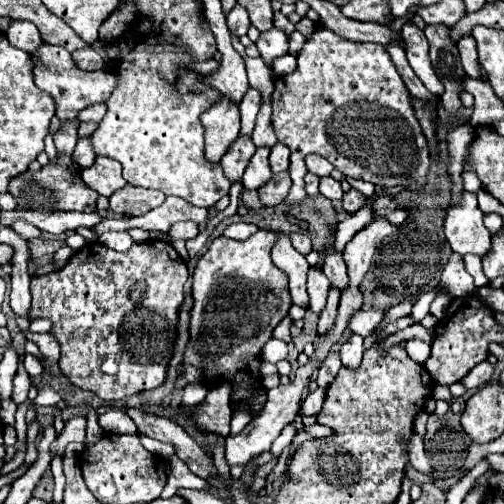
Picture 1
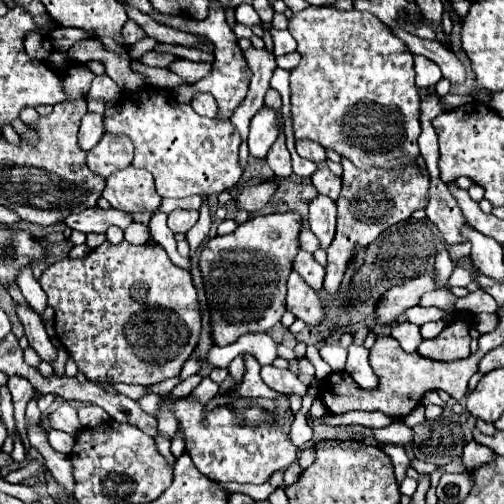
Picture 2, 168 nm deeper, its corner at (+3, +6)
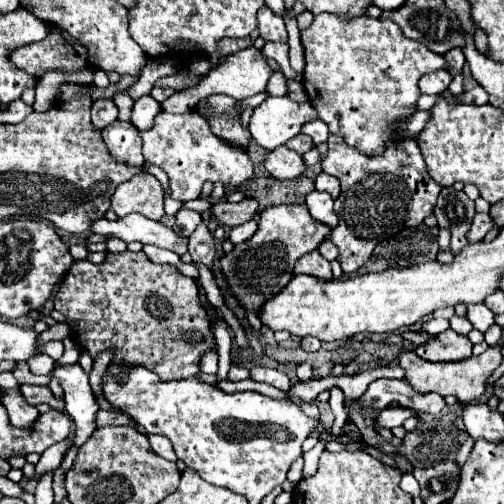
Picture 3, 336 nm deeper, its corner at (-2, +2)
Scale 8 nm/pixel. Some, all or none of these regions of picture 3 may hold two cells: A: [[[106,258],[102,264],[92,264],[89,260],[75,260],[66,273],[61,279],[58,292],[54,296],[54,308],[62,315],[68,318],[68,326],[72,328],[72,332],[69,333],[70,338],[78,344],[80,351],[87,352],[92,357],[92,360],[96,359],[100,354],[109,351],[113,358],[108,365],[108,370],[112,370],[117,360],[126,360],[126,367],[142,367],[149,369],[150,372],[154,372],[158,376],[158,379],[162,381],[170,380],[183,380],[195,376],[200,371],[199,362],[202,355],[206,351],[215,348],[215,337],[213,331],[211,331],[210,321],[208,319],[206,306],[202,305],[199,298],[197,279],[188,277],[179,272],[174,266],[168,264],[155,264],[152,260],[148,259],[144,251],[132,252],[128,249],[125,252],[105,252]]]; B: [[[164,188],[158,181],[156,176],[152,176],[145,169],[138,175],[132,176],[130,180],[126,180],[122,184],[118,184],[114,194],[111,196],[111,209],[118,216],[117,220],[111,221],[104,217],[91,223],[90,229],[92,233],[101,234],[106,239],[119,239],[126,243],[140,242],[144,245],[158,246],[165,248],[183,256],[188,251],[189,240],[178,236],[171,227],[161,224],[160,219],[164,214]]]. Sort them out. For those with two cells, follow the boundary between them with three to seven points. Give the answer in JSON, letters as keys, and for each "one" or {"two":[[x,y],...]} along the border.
{"A":"one","B":{"two":[[118,218],[124,217],[128,213],[137,212],[149,219],[158,221]]}}

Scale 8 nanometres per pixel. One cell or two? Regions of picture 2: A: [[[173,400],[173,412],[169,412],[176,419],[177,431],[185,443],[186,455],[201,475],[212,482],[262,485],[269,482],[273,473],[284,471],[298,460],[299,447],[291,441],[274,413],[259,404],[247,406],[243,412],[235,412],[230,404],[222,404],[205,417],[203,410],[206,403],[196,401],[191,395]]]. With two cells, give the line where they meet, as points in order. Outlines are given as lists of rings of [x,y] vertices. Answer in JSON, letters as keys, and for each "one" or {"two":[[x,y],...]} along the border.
{"A":"one"}

